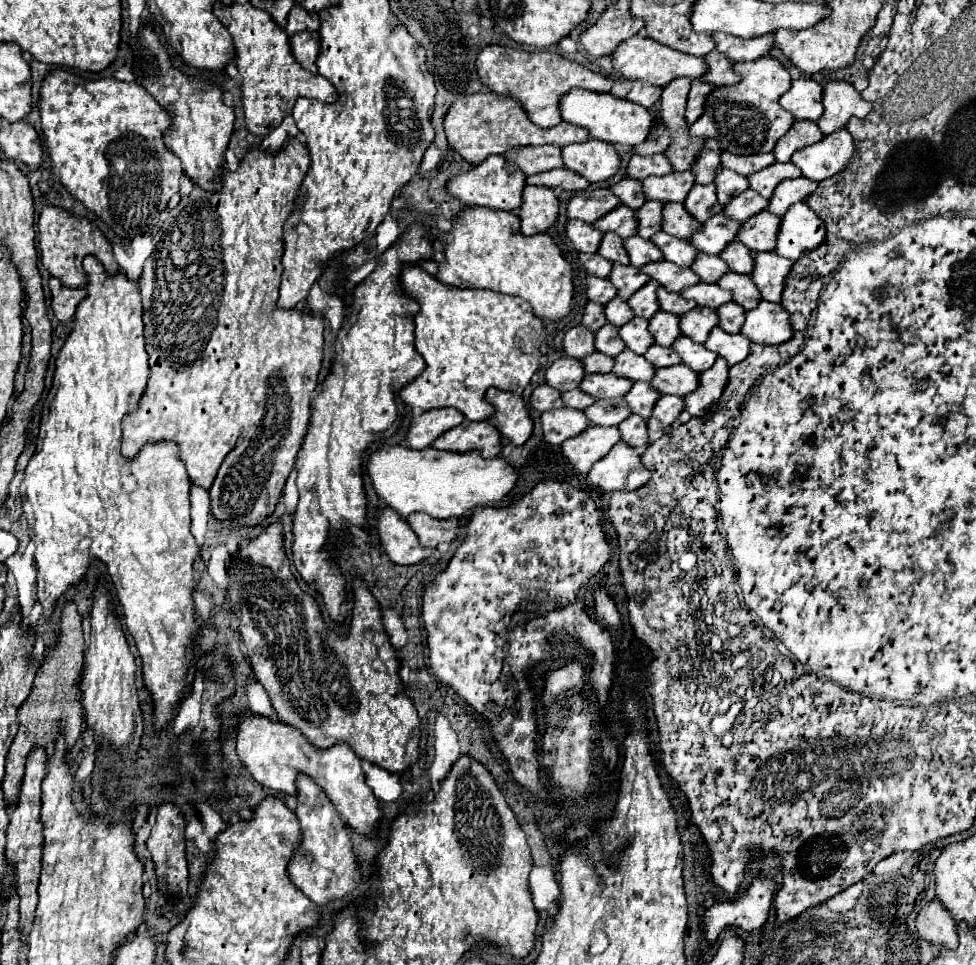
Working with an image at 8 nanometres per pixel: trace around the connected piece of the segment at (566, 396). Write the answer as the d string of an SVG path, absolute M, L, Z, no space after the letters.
M570 390L570 392L564 392L564 394L562 394L562 402L564 402L564 406L568 406L568 408L582 410L582 408L588 408L594 400L592 400L586 392L582 392L582 390Z

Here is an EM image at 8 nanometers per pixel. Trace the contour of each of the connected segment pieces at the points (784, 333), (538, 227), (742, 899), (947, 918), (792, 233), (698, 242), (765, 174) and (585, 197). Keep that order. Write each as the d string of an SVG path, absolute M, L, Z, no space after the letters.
M760 300L754 310L744 314L744 324L740 334L758 344L782 344L792 338L792 326L788 324L788 314L774 302Z
M524 186L522 206L516 210L520 218L520 232L532 236L546 232L558 216L558 198L546 186Z
M756 878L744 894L736 896L734 900L722 898L710 906L704 914L704 930L708 942L712 944L726 926L740 926L748 932L760 928L768 918L774 890L776 886L772 880Z
M936 898L932 902L928 902L918 912L918 916L916 916L916 928L918 928L918 934L924 940L934 942L938 948L940 946L956 948L956 944L958 944L956 920L944 908L944 904L940 900L936 900Z
M796 202L782 216L774 252L782 258L798 260L804 252L810 252L824 242L824 236L826 230L822 220L804 202Z
M716 214L710 220L702 222L702 226L688 238L688 242L700 252L718 254L720 250L724 250L728 242L732 242L732 238L736 238L738 228L740 228L740 222L734 222L722 214Z
M786 162L786 164L772 164L768 168L762 168L760 172L754 172L748 176L748 182L750 182L750 188L754 192L758 192L762 198L770 198L770 194L774 192L776 184L784 178L798 178L800 176L800 170L792 164L792 162Z
M606 188L582 190L582 194L576 194L570 198L570 202L566 206L566 214L568 214L568 218L578 218L578 220L592 224L594 220L598 220L600 216L604 216L618 204L620 204L620 200Z

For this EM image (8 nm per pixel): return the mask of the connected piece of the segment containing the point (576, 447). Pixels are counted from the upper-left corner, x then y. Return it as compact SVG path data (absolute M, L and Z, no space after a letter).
M588 426L584 432L562 442L562 454L570 460L570 464L586 474L596 460L608 454L608 450L620 440L618 428L602 428Z

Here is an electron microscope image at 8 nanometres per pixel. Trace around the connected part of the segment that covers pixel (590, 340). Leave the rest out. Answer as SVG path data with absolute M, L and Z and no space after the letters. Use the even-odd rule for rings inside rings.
M574 326L564 334L564 354L570 358L582 360L590 352L594 352L594 334L584 326Z

